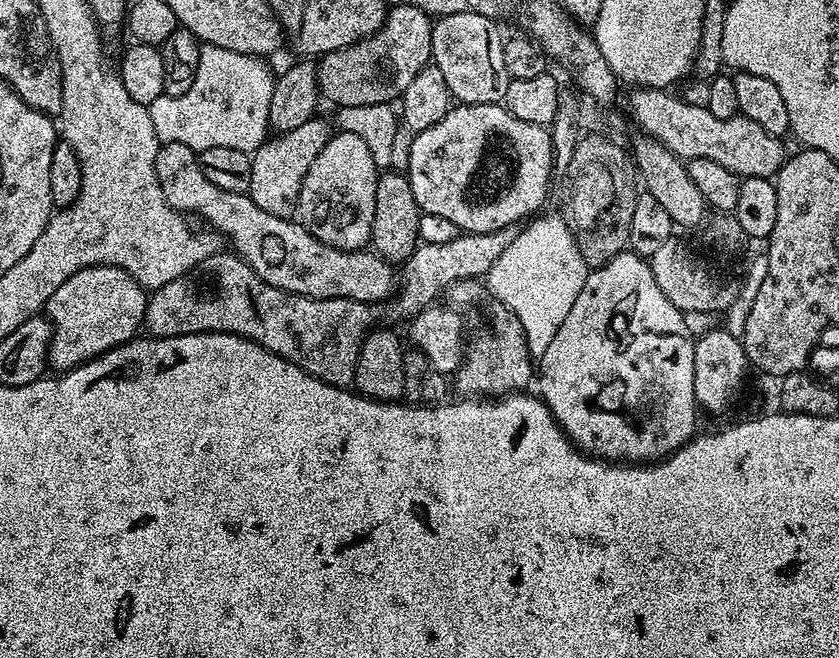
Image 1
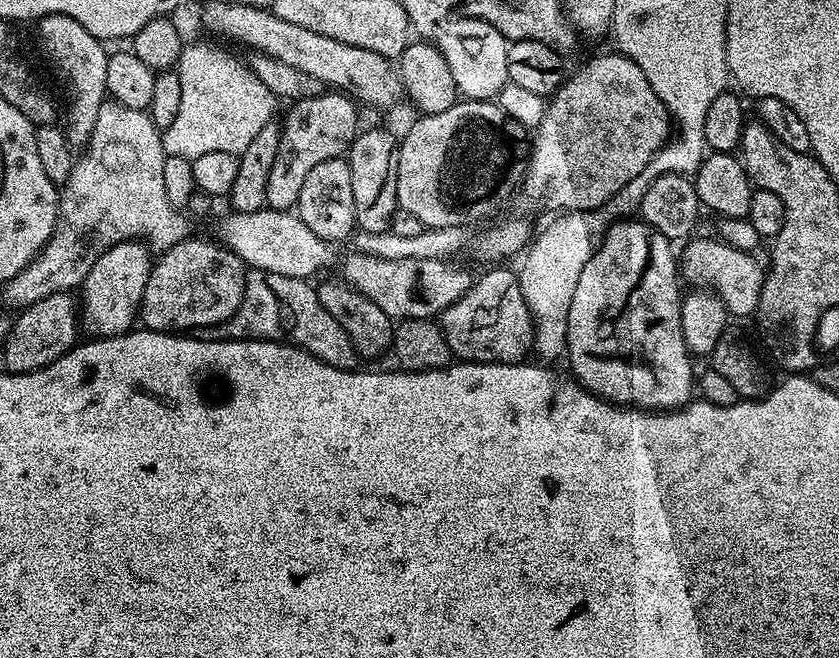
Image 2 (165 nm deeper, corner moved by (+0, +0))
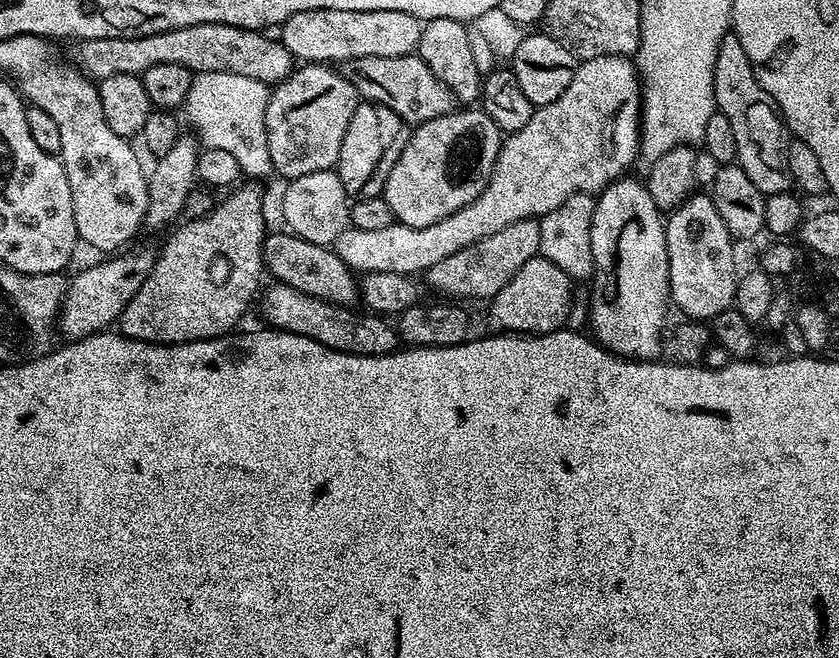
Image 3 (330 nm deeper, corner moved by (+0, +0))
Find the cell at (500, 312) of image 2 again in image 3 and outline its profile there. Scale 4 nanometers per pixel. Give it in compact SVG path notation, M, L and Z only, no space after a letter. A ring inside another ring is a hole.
M537 255L498 290L498 294L487 301L488 324L496 334L527 334L545 336L561 331L568 323L570 306L574 295L574 280L550 262Z

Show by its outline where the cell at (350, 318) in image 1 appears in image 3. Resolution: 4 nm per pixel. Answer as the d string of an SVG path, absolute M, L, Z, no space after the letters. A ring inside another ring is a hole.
M279 282L269 285L269 288L267 285L263 289L258 300L258 308L260 304L260 312L268 323L265 325L276 330L302 334L306 338L314 338L314 342L322 342L322 346L346 354L388 356L391 352L397 351L398 333L391 323L387 324L384 321L387 319L383 315L369 314L364 310L355 312L357 309L352 306L328 304L325 300L319 300Z

